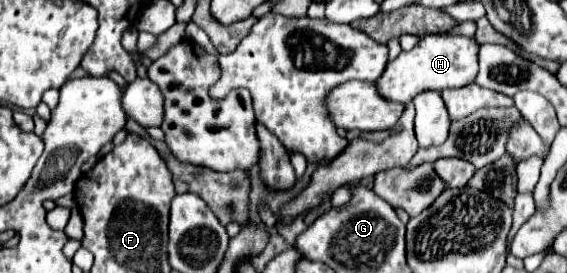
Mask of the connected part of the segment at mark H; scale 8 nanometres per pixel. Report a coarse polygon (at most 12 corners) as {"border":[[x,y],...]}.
{"border":[[429,35],[389,61],[375,87],[407,105],[473,83],[477,43]]}

